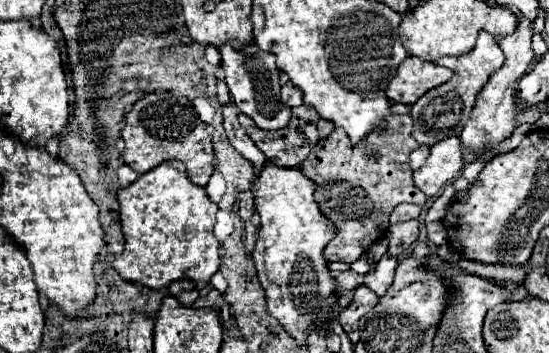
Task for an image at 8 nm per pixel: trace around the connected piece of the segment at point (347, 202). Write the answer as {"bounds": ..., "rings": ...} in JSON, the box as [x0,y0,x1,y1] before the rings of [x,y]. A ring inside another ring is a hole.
{"bounds":[300,117,428,263],"rings":[[[412,117],[400,129],[400,133],[384,133],[378,135],[374,129],[356,145],[350,143],[346,131],[336,127],[326,139],[322,139],[310,153],[308,159],[302,161],[300,171],[310,177],[318,189],[314,193],[322,213],[334,221],[338,227],[338,235],[326,247],[328,261],[344,261],[354,263],[372,243],[376,243],[388,231],[388,217],[400,203],[418,203],[420,207],[428,201],[428,197],[412,183],[412,169],[408,165],[408,155],[420,145],[410,137]],[[376,153],[376,159],[370,155]],[[326,181],[342,181],[344,197],[326,199],[324,187],[330,185]]]}

